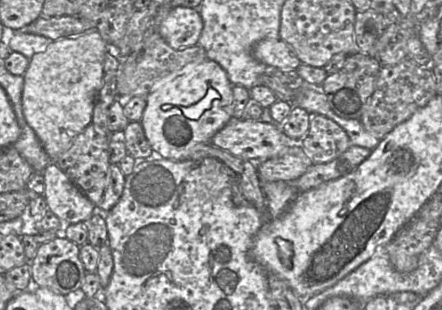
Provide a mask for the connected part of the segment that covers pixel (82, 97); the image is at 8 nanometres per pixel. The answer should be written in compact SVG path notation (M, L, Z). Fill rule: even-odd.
M93 30L76 37L51 41L44 52L30 59L23 76L23 115L53 162L92 124L94 103L103 83L104 56L108 49L108 43L97 30Z

